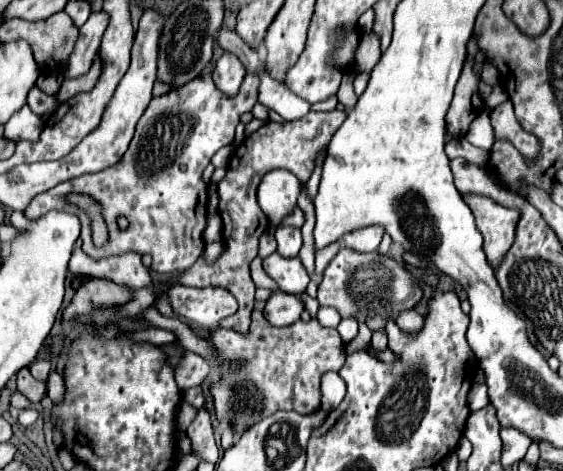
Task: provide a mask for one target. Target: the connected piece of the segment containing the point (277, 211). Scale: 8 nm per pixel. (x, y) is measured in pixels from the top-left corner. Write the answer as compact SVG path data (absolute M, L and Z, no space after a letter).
M273 169L263 175L257 191L259 207L271 221L271 225L281 225L283 217L287 217L297 205L297 197L301 191L299 179L285 169Z

